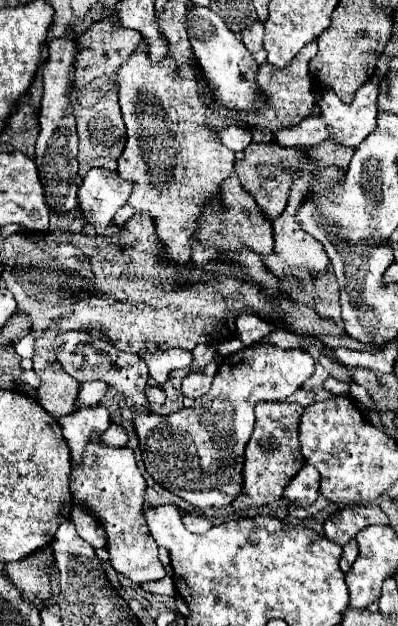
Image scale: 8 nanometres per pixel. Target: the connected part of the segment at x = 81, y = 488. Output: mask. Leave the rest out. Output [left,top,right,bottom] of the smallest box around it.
[70,432,166,584]

